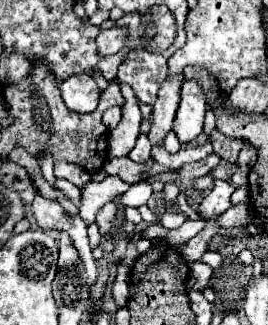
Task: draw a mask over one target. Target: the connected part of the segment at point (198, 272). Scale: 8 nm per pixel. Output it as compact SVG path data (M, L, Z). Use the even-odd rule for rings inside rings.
M196 261L196 263L190 267L190 271L192 271L192 277L196 279L196 283L194 283L192 289L200 291L200 289L206 285L206 281L210 279L210 275L212 275L214 269L210 269L208 263L198 263L198 261Z

